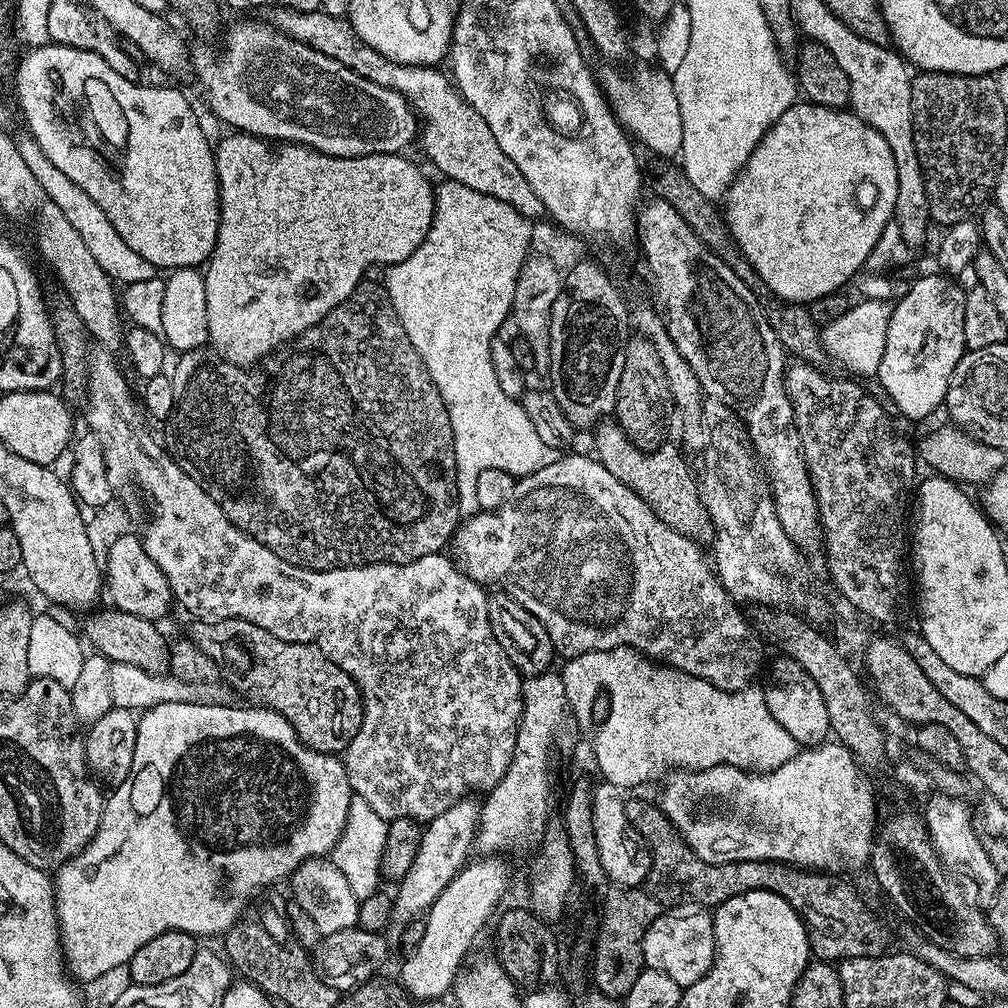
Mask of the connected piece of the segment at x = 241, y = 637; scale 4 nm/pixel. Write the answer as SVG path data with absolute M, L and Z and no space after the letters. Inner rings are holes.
M196 618L191 623L187 635L200 650L214 658L217 666L226 673L227 683L233 689L249 692L256 699L253 701L257 705L272 708L282 714L282 718L286 718L286 722L294 726L298 738L306 747L319 752L340 754L348 747L354 734L358 734L364 713L358 686L350 678L350 674L346 674L346 670L334 666L334 662L330 662L330 658L326 658L326 654L322 654L322 650L318 650L314 644L282 642L282 638L274 638L270 630L262 630L262 626L254 626L254 622L238 618Z

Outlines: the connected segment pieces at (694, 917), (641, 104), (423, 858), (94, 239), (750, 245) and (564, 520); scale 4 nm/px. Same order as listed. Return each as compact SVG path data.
M704 906L688 907L692 908L680 908L677 912L663 911L646 930L642 942L645 965L670 974L682 990L708 973L716 954L713 913Z
M658 66L638 71L636 80L628 80L623 73L619 73L616 88L608 89L605 95L616 119L638 144L644 144L642 146L653 155L665 158L675 157L679 153L682 144L682 116L669 73Z
M472 798L454 802L450 810L446 810L433 820L427 821L426 827L420 834L418 855L410 870L395 885L394 914L390 914L390 926L386 930L389 945L396 943L404 936L404 927L421 919L427 913L428 907L450 886L450 882L469 863L476 843L476 830L479 826L481 805Z
M24 134L19 137L20 153L22 158L26 158L26 166L30 166L30 174L34 174L34 178L38 178L38 182L44 188L44 193L48 199L54 202L54 206L58 206L58 210L62 210L62 214L66 214L70 226L74 226L74 230L78 230L82 242L86 242L86 247L90 250L90 254L94 254L94 262L98 262L98 266L102 266L102 270L106 270L106 274L113 282L120 280L128 286L134 286L138 282L146 279L154 279L158 276L158 270L150 262L146 262L146 258L142 258L142 254L130 250L130 246L126 246L126 242L122 242L122 234L118 234L118 230L114 230L114 226L110 222L110 218L106 218L106 214L102 210L102 206L98 206L98 202L94 202L94 198L90 198L90 194L86 194L86 190L82 190L74 182L70 182L70 178L66 178L66 174L62 174L62 170L58 170L58 166L54 166L50 162L50 158L46 158L46 154L42 154L42 150L38 146L38 142L31 136Z
M797 102L788 107L786 114L782 114L782 118L778 118L778 122L774 122L774 126L764 135L762 142L758 142L758 146L744 163L744 169L737 174L736 181L729 186L726 193L727 200L728 209L725 207L722 215L728 222L732 240L740 247L746 262L750 262L750 266L758 274L761 285L765 289L768 287L773 297L808 306L813 300L841 291L844 288L843 284L850 278L852 280L867 265L870 250L874 250L882 230L886 230L886 226L893 223L896 214L898 166L894 166L894 154L890 154L890 142L886 142L886 138L882 138L882 134L878 134L874 126L858 118L855 112L827 108L811 102Z
M561 455L560 459L550 462L550 466L542 466L542 470L534 474L519 477L516 494L510 498L510 502L492 512L481 510L475 516L467 517L454 533L457 556L455 559L459 567L477 584L496 584L492 586L505 592L511 600L517 600L526 610L530 610L530 614L534 614L534 618L538 618L538 622L546 626L546 634L550 634L550 642L557 657L571 658L598 650L632 648L653 662L666 664L686 674L694 674L694 678L702 678L727 692L740 692L743 688L753 687L755 680L752 679L759 674L760 663L764 660L764 652L760 649L761 637L751 623L748 625L744 621L743 614L736 609L739 608L737 601L733 600L720 584L720 577L716 575L713 565L704 561L704 556L700 553L701 545L664 525L658 514L654 514L651 506L638 493L630 490L630 486L626 486L618 478L614 478L614 474L610 474L610 470L606 470L606 466L602 466L599 460L588 456Z

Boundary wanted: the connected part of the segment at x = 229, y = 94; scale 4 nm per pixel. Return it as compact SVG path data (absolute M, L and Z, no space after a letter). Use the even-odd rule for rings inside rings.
M256 20L229 23L223 40L224 50L217 56L204 52L197 58L196 72L209 110L222 123L229 124L229 129L263 136L269 142L304 144L327 156L400 154L411 140L413 143L417 139L418 117L403 94L370 82L370 78L362 78L362 74L278 31L271 23L259 24Z

